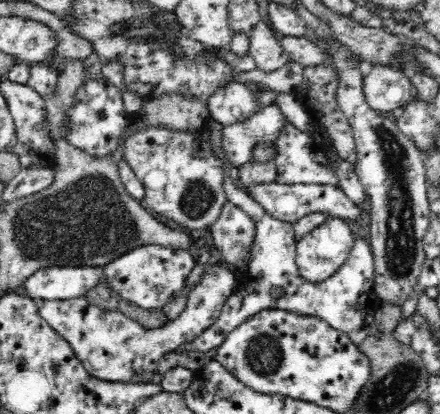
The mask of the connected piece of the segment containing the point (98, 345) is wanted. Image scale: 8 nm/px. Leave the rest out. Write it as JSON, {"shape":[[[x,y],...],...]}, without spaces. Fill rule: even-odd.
{"shape":[[[216,264],[205,265],[205,275],[188,295],[186,311],[177,320],[169,320],[163,327],[147,330],[136,325],[121,311],[107,311],[91,304],[81,296],[70,300],[36,301],[40,315],[65,341],[69,342],[85,371],[94,378],[111,383],[149,383],[156,374],[158,361],[179,345],[191,343],[219,317],[227,297],[235,287],[234,271]]]}

